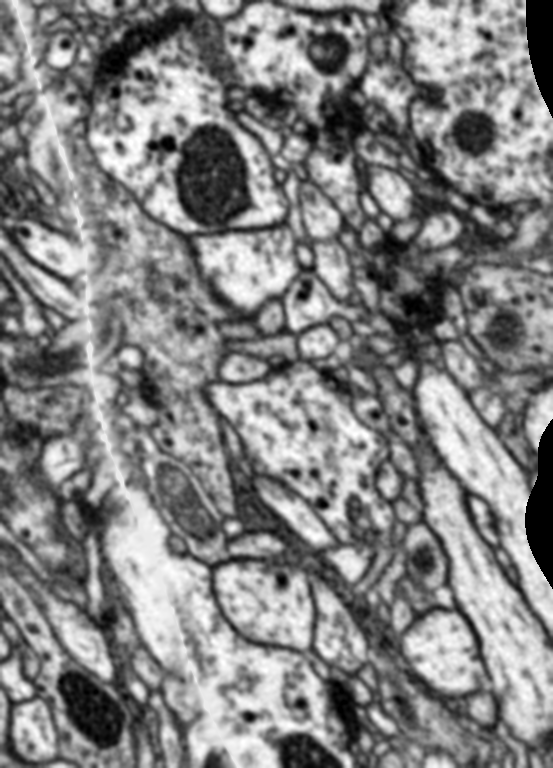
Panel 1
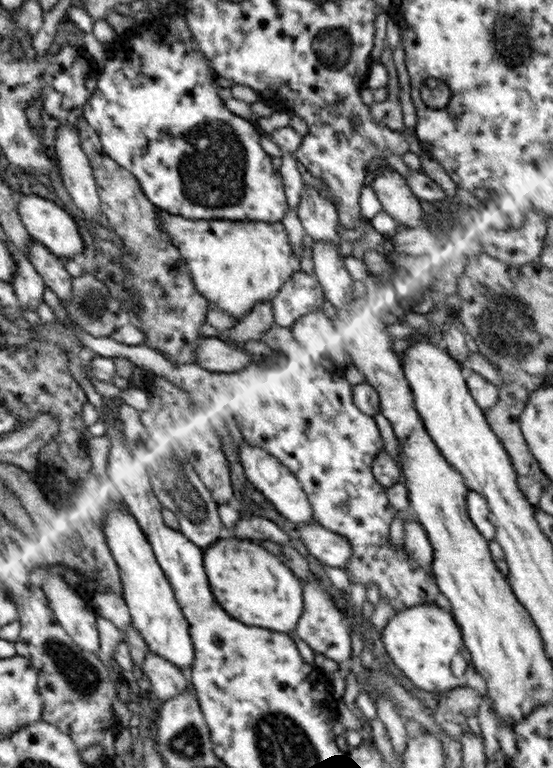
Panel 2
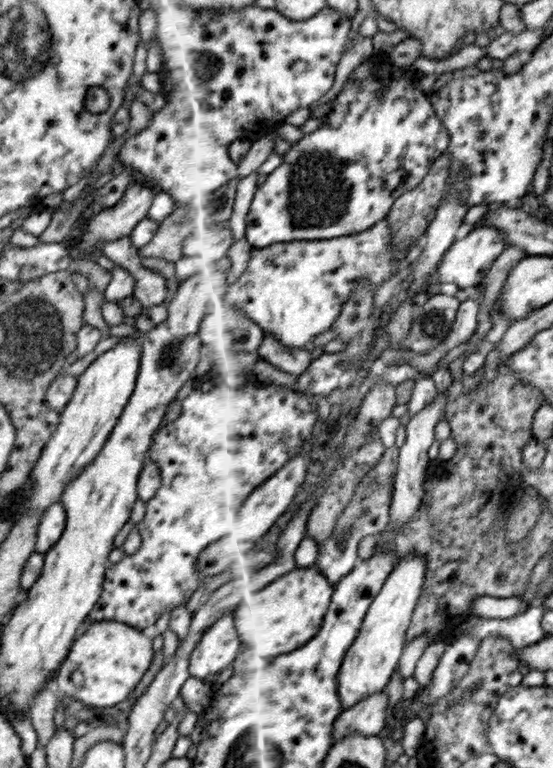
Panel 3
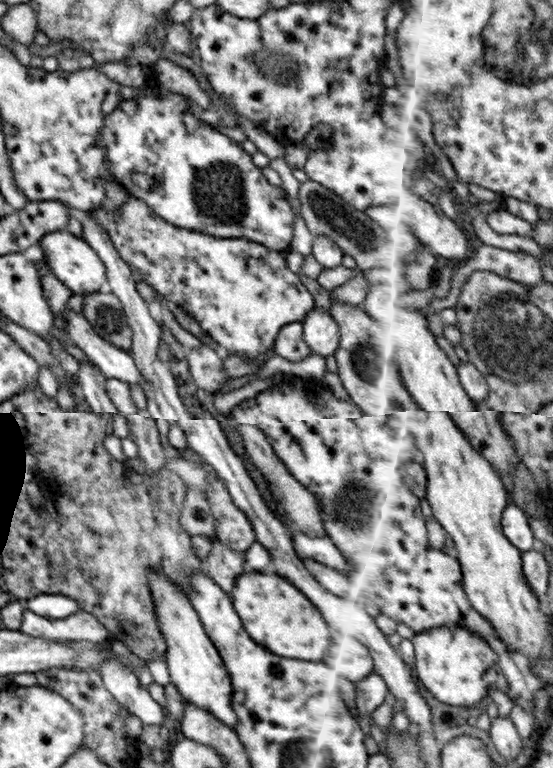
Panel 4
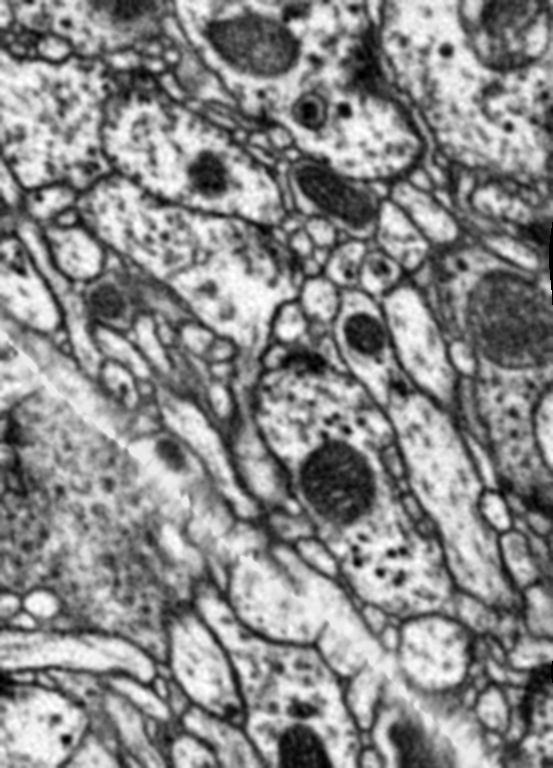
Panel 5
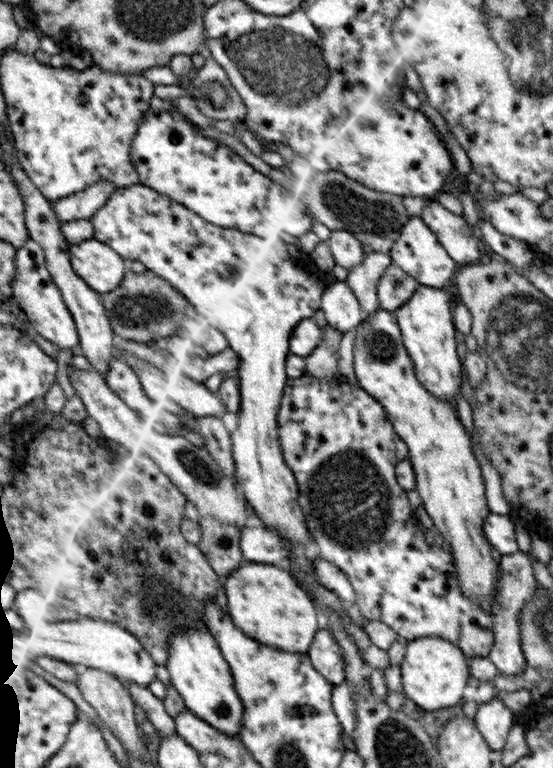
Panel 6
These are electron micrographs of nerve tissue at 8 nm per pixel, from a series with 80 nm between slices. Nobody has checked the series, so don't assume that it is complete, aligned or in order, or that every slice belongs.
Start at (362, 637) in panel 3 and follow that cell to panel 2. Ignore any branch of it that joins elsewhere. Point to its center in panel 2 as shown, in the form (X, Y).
(155, 613)

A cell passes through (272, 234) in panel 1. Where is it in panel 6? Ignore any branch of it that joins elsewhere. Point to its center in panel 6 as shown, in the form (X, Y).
(255, 287)

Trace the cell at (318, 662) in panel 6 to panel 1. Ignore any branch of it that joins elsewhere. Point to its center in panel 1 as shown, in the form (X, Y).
(341, 643)

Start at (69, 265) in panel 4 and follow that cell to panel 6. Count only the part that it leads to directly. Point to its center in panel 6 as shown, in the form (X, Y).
(94, 261)

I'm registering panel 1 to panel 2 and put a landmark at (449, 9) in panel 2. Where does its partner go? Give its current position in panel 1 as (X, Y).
(442, 10)

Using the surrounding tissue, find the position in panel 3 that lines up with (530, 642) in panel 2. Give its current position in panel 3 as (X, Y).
(3, 654)

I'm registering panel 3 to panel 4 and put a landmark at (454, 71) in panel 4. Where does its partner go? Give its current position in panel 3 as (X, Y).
(86, 72)

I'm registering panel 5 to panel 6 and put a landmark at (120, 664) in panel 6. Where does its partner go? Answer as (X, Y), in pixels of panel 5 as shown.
(126, 669)

